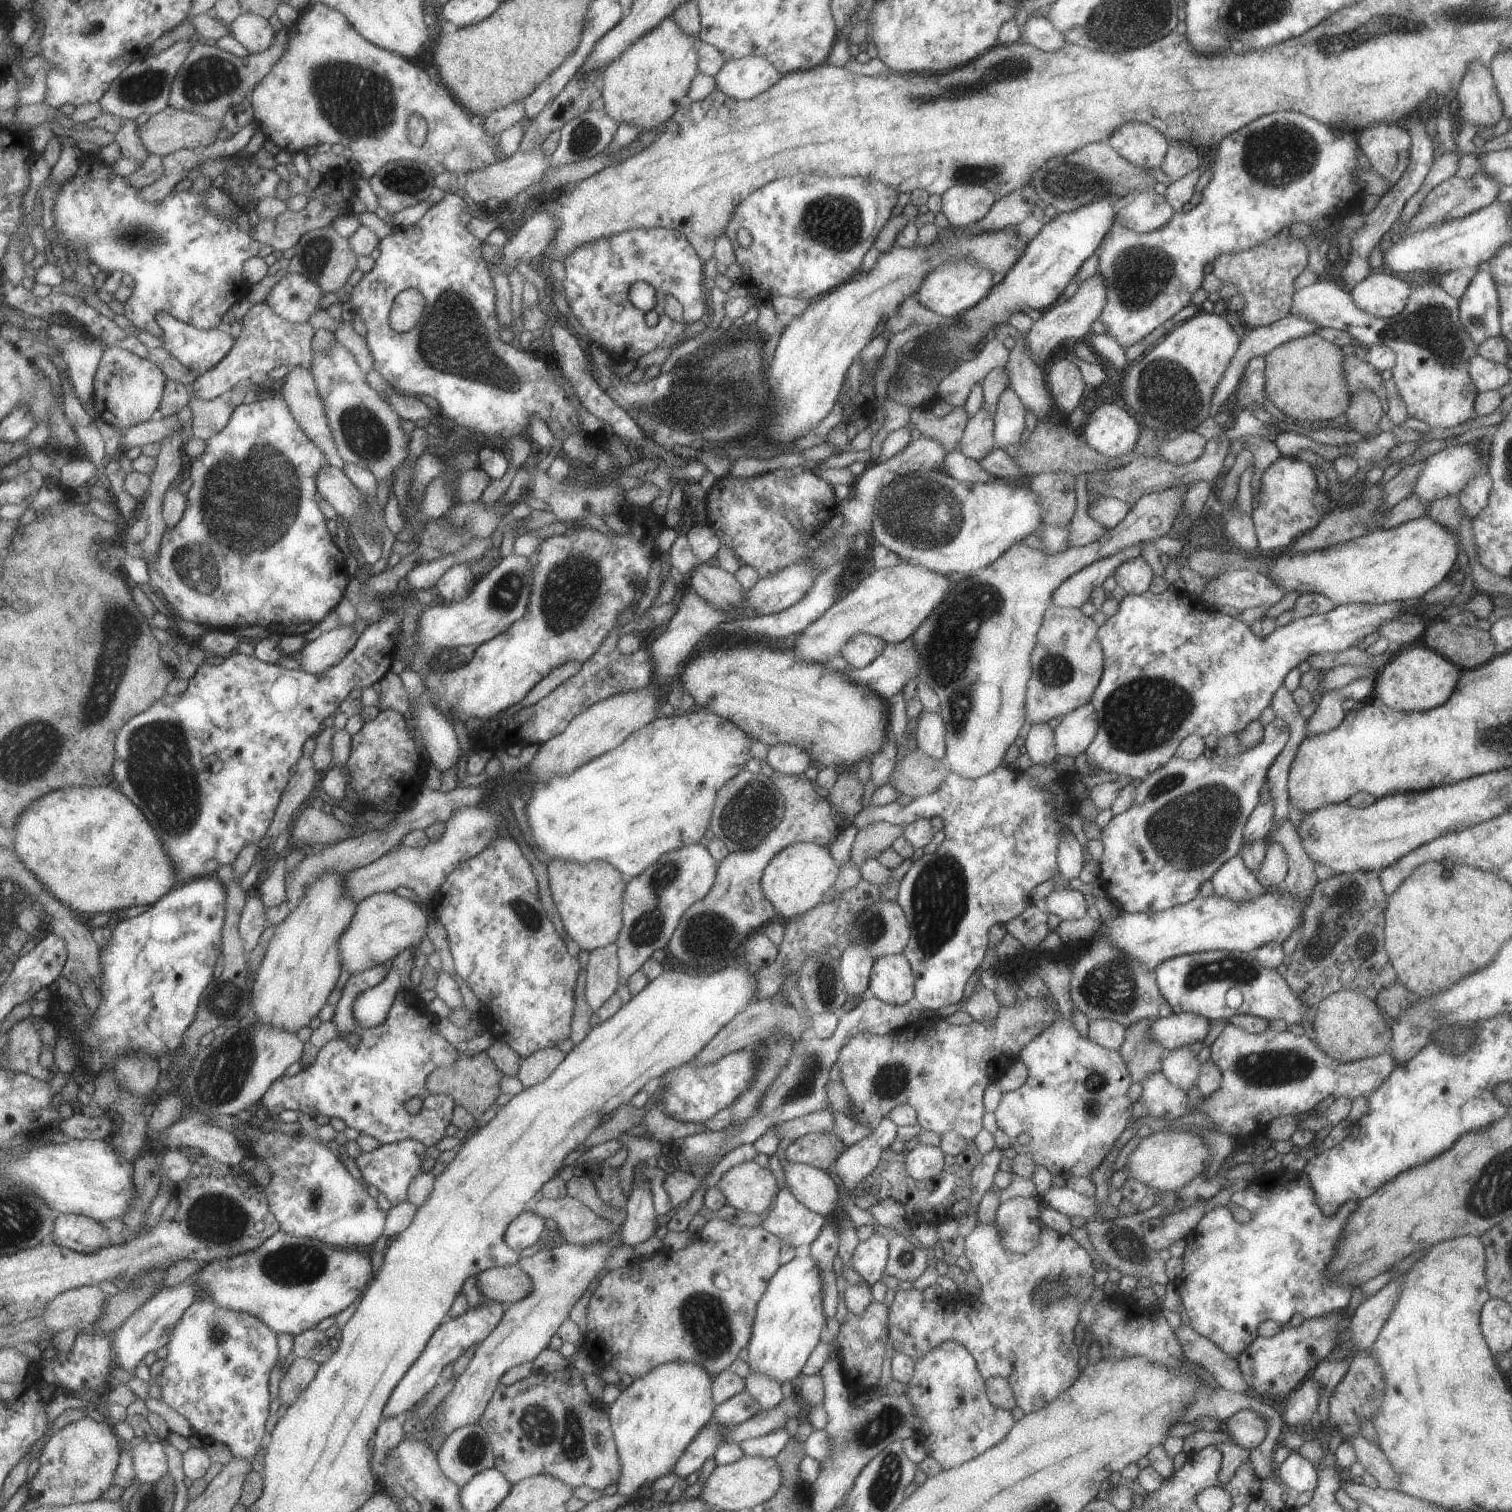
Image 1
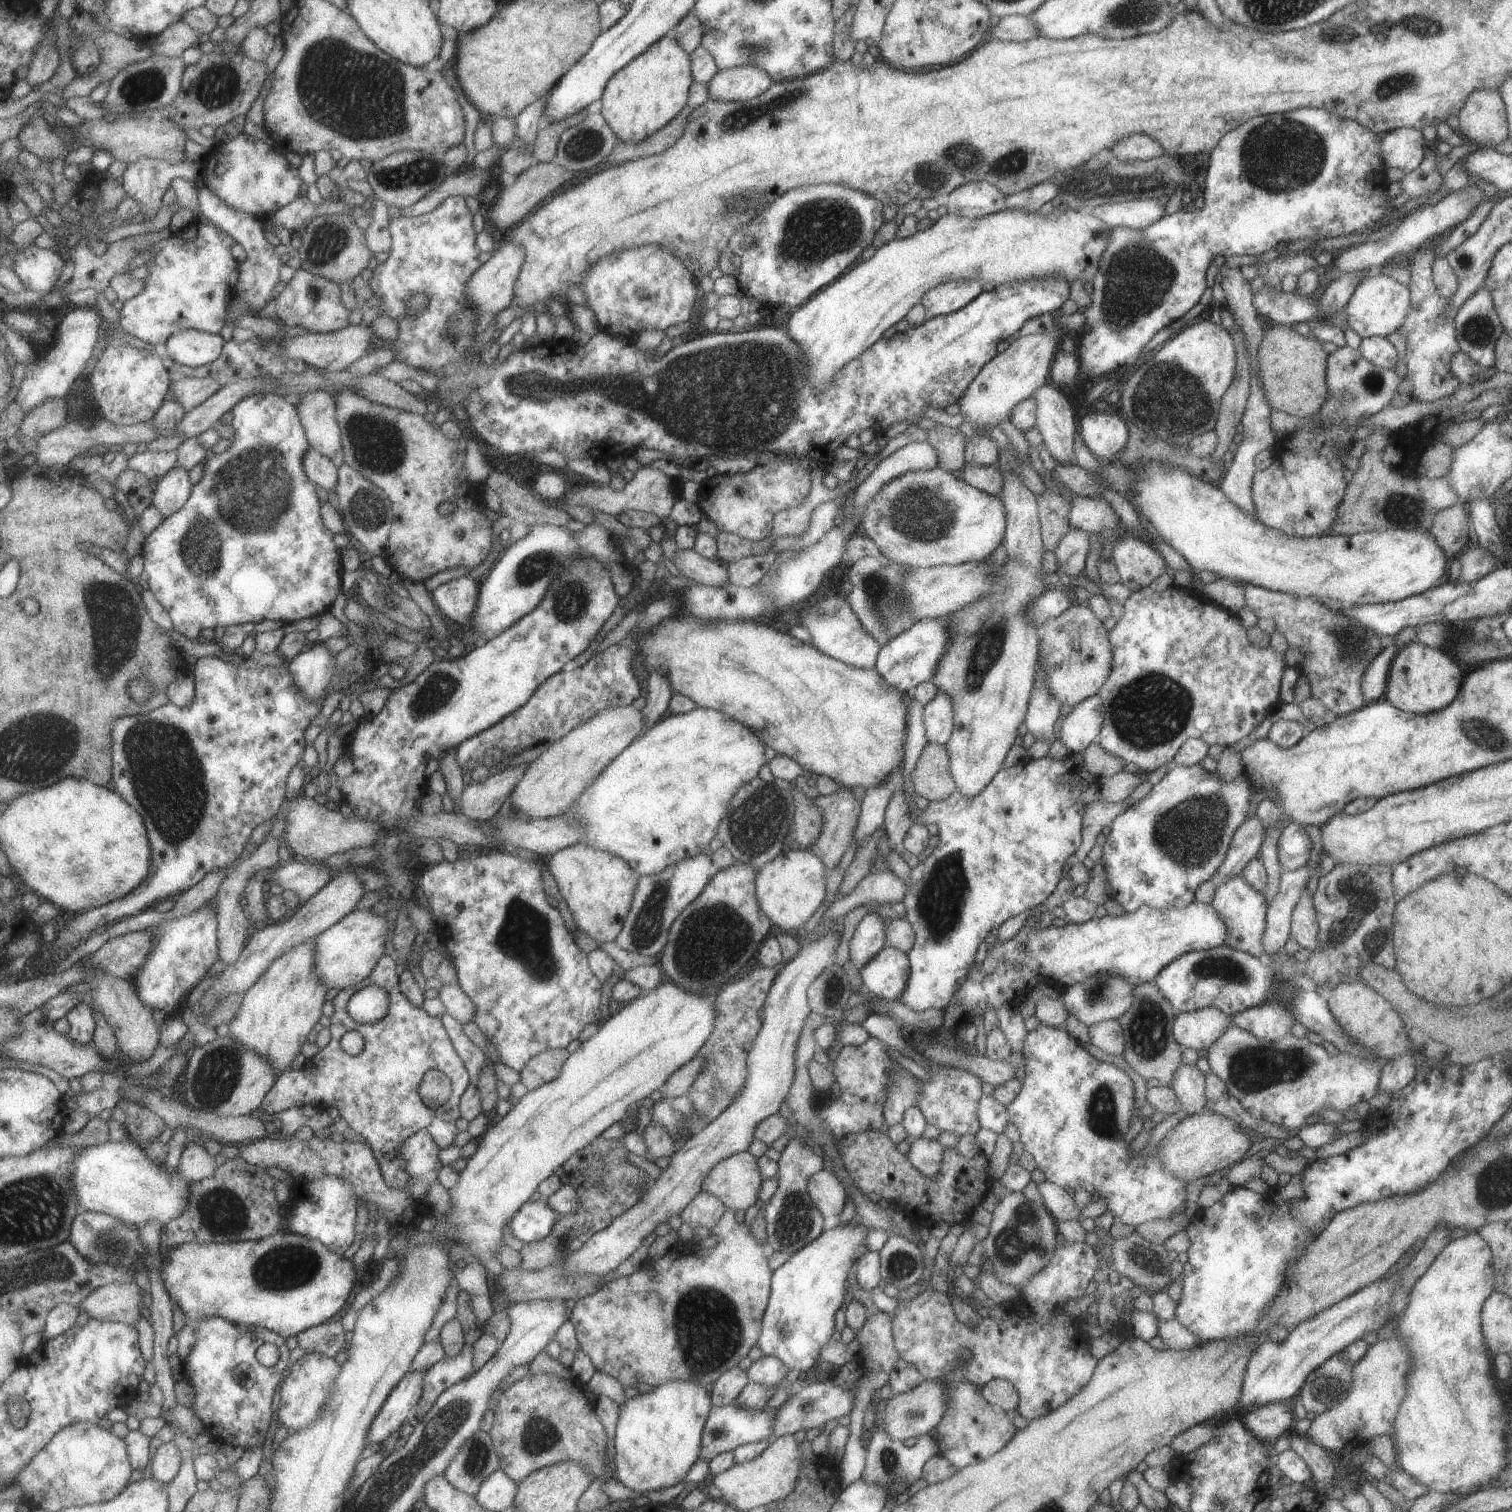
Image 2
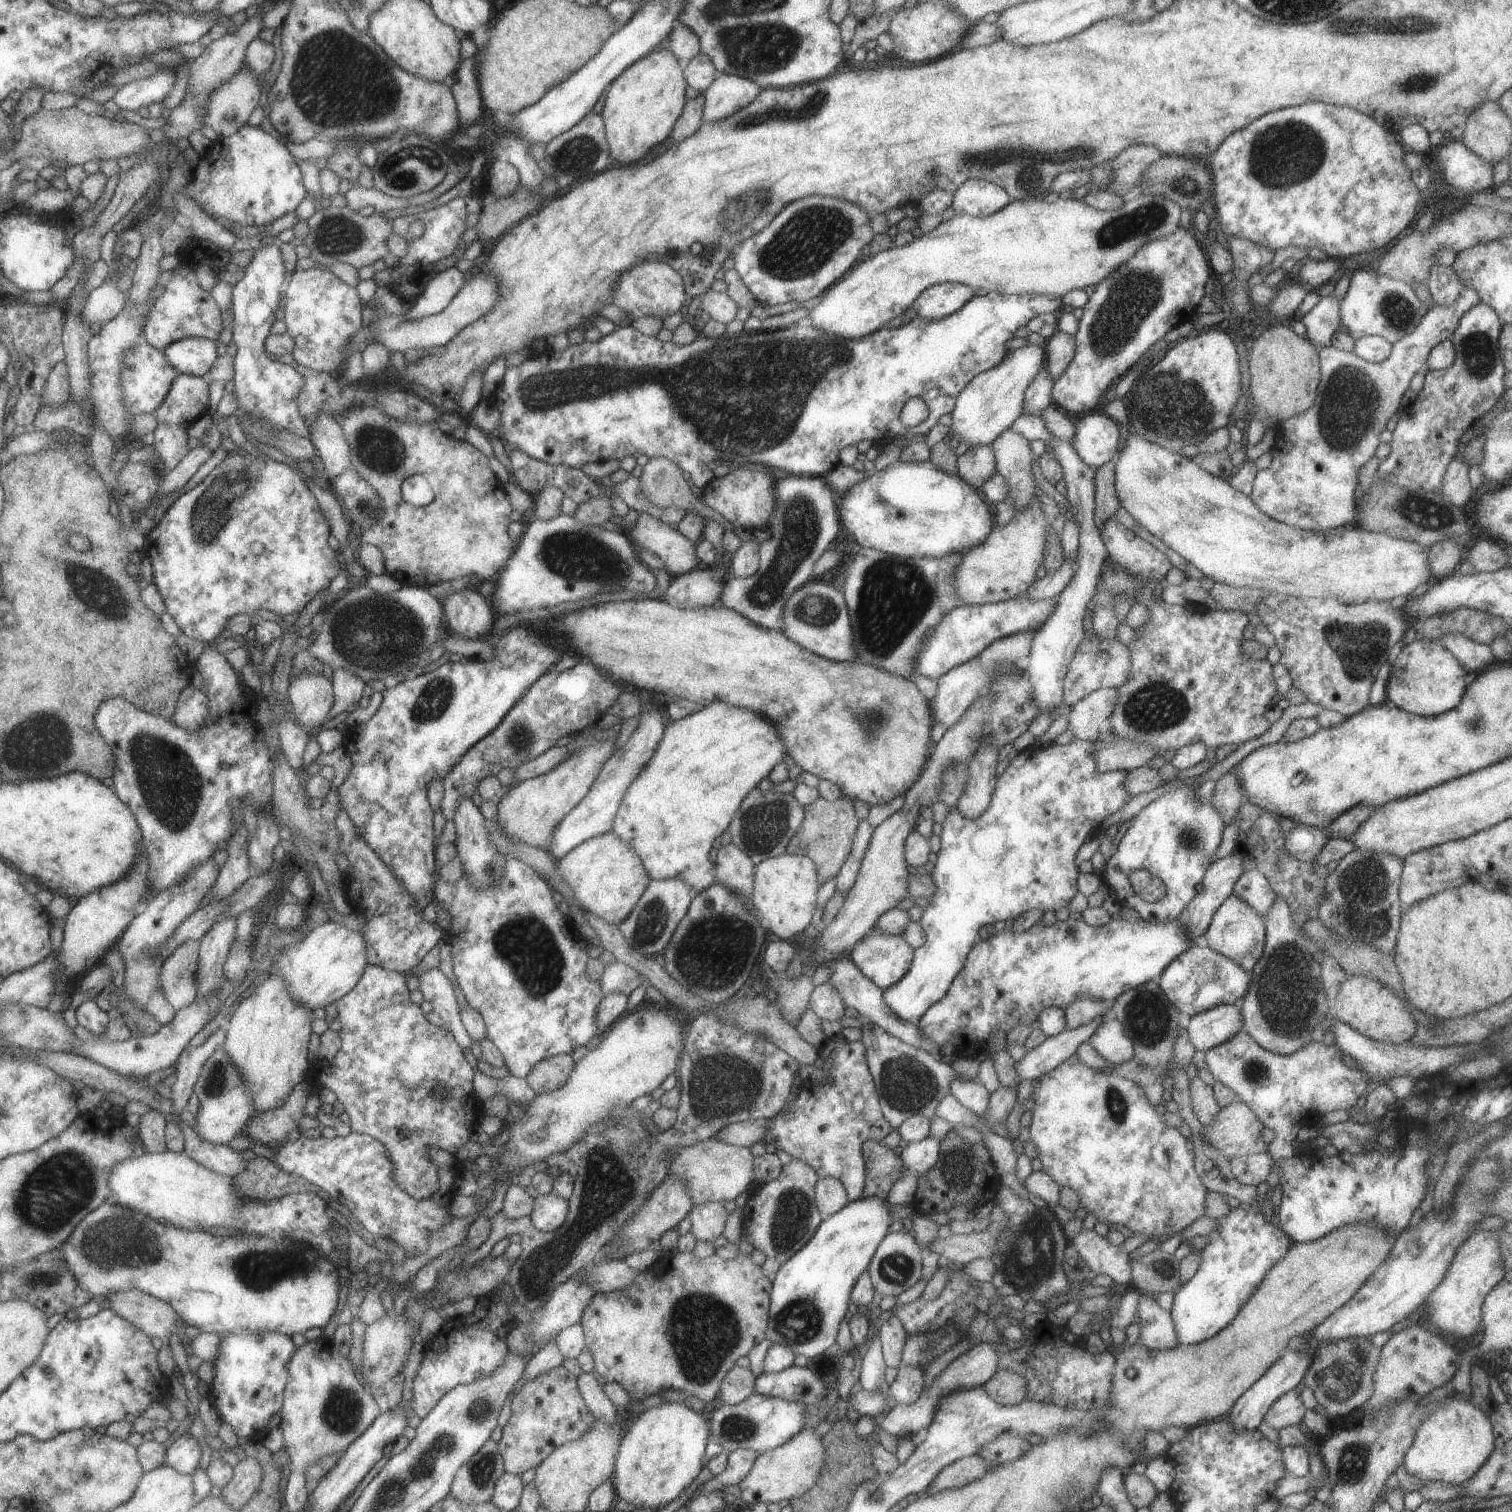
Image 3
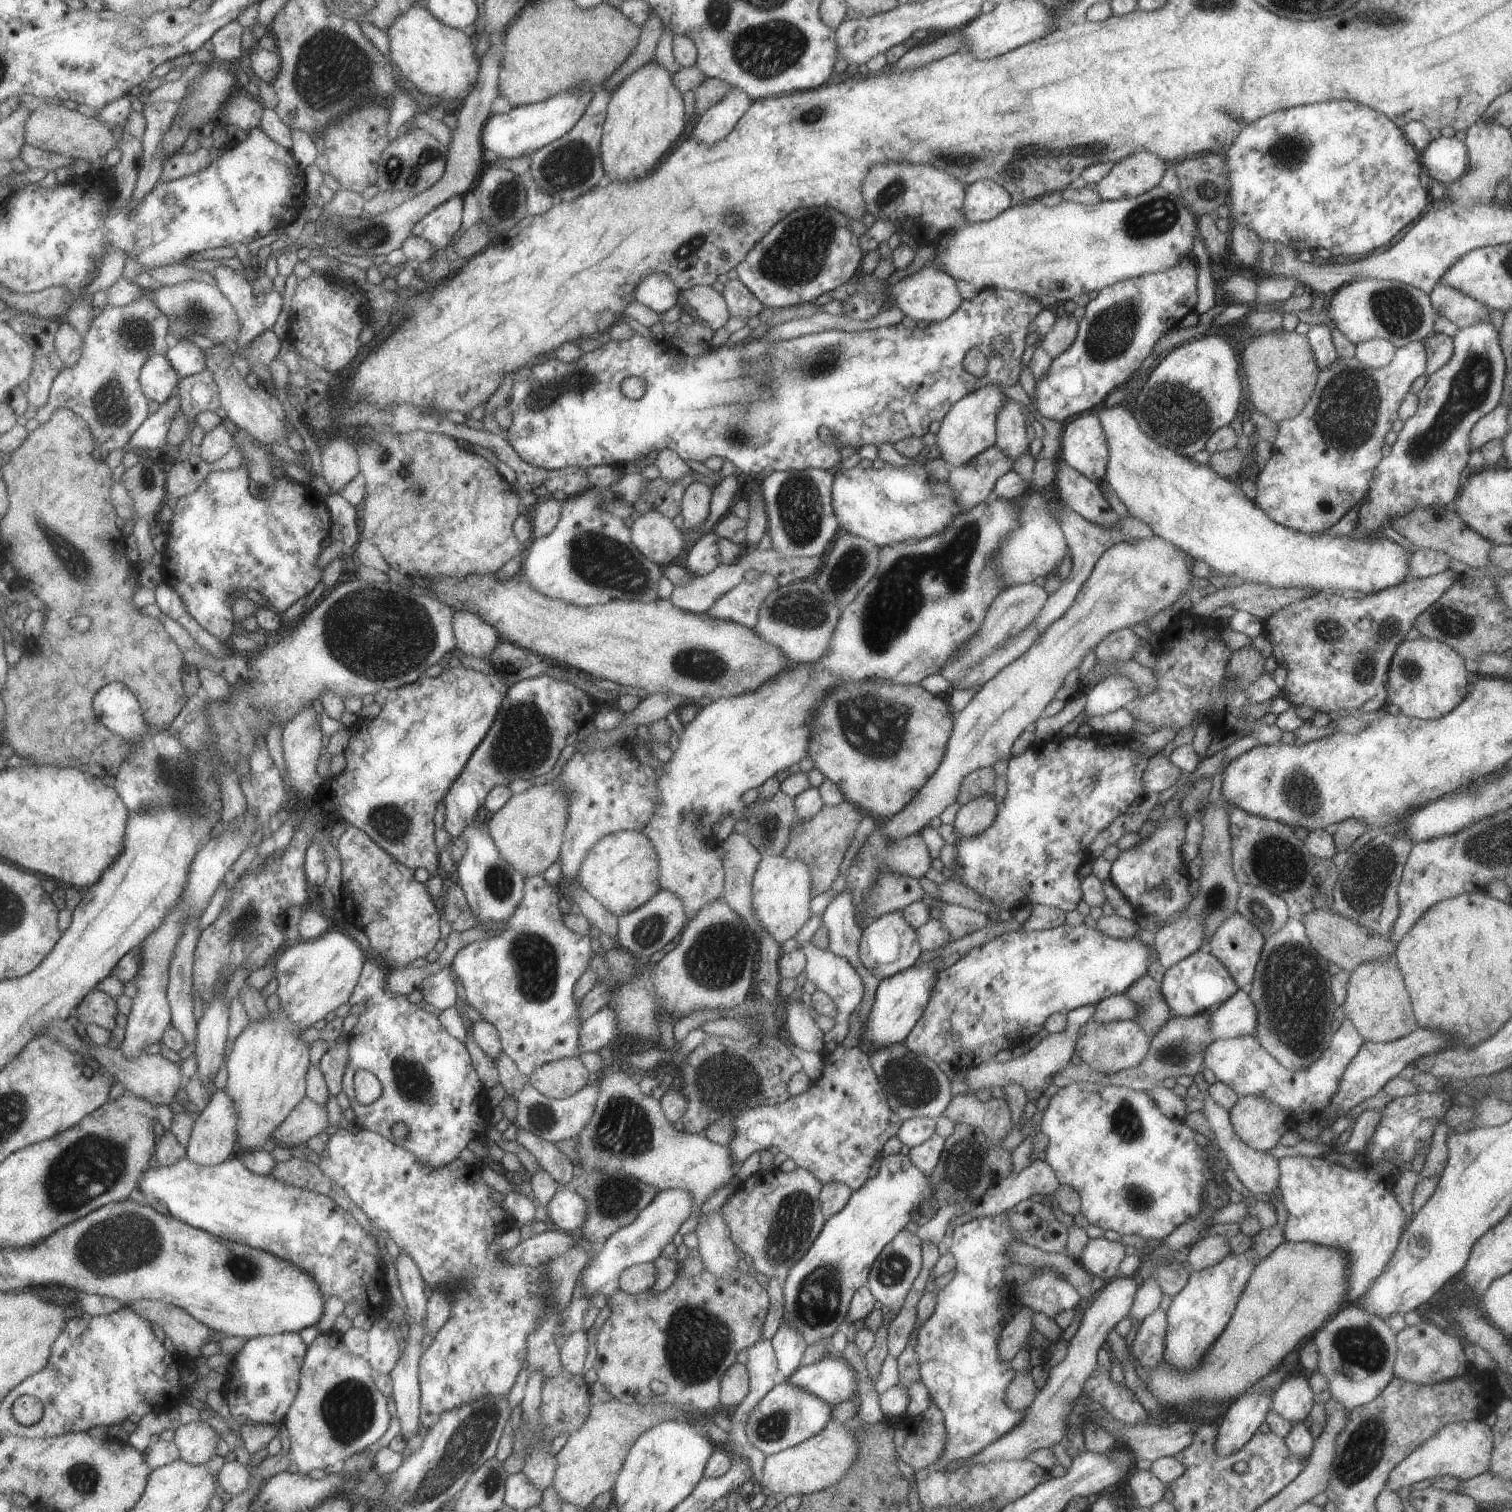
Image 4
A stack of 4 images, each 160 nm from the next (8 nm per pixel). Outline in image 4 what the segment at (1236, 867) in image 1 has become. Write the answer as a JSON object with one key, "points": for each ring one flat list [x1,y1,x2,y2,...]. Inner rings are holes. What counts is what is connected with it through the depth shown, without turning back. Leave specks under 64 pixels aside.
{"points":[[1233,912,1213,932,1211,941,1207,942,1205,949,1227,968,1227,972,1231,974,1231,978,1237,984,1237,989,1248,989,1253,979,1254,969,1257,965,1257,960,1259,960,1264,940,1265,938,1261,935,1261,932,1253,924,1250,924,1241,914]]}

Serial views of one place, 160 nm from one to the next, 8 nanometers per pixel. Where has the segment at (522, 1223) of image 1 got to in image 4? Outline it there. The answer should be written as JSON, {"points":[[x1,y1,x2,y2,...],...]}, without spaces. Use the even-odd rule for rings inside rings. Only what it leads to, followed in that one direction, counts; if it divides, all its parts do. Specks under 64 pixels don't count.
{"points":[[570,1187,559,1188,544,1207,551,1223,561,1231,578,1230,585,1220,585,1200]]}

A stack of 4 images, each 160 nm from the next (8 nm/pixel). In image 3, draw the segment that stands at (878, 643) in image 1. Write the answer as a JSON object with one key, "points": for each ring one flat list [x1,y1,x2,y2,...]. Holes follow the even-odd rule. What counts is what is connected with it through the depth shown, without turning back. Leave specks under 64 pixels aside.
{"points":[[817,580,805,582,791,592,784,604,781,616,783,628,780,632,785,638,827,660,857,661,855,654,858,652,853,650,853,626,849,621,849,612,843,594,832,584,823,584]]}

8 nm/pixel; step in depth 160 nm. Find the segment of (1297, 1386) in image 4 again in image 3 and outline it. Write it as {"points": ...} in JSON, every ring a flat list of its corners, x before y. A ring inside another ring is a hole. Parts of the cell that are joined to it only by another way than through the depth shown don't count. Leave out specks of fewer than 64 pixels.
{"points":[[1293,1389,1277,1398,1267,1408,1262,1423,1276,1432,1281,1430,1281,1428,1287,1428,1287,1426,1302,1425,1301,1419,1306,1409,1303,1407,1299,1395]]}

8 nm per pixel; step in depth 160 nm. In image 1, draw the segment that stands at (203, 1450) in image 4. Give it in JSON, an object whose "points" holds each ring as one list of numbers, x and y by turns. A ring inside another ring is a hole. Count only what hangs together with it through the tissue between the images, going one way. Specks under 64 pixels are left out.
{"points":[[137,1440,134,1465,137,1471,136,1478,143,1484,157,1484,164,1476,169,1475,169,1460,161,1443]]}

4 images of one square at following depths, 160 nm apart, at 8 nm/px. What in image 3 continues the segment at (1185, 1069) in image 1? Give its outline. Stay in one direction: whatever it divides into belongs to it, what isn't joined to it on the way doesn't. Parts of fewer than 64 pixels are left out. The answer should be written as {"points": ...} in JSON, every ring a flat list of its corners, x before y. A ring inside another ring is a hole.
{"points":[[1198,1076,1188,1082,1189,1100,1191,1110,1201,1125,1211,1124,1215,1120,1215,1114,1221,1110,1217,1105,1212,1092,1212,1086,1207,1086]]}

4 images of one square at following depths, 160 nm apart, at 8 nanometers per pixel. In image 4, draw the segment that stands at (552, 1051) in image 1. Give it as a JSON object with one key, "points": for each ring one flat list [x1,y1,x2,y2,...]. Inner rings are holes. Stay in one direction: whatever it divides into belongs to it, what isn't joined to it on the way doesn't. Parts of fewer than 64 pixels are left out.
{"points":[[568,1057,539,1066,529,1076,529,1085,547,1098,563,1099,588,1085,591,1078,578,1057]]}

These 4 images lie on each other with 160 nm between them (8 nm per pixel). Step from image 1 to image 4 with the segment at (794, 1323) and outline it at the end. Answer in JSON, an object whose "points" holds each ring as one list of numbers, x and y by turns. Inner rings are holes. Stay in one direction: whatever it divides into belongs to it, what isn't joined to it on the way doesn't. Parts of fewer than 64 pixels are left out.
{"points":[[901,1154,885,1155,879,1161,877,1175,870,1176,859,1188,851,1192,847,1204,833,1216,825,1220,817,1238,813,1240,809,1250,805,1252,799,1262,795,1262,785,1280,783,1280,783,1316,782,1320,789,1322,805,1340,805,1346,830,1340,837,1329,842,1328,846,1322,850,1301,853,1292,866,1284,870,1267,875,1258,895,1238,895,1234,904,1229,907,1222,911,1221,911,1212,919,1210,919,1204,933,1196,933,1186,929,1177,925,1176,919,1168,911,1164,908,1156]]}

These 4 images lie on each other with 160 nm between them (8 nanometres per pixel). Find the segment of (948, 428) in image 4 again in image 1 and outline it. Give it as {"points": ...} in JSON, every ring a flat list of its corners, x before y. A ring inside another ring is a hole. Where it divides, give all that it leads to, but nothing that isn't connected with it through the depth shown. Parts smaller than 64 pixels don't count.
{"points":[[1097,272,1078,285,1073,297,1063,299,1042,312,1042,318,1035,320,1031,330,1024,334,1024,344,1031,360,1038,366,1048,366,1054,358,1053,352,1060,348,1061,342,1082,340,1091,330,1091,323,1098,318,1106,299,1106,288]]}

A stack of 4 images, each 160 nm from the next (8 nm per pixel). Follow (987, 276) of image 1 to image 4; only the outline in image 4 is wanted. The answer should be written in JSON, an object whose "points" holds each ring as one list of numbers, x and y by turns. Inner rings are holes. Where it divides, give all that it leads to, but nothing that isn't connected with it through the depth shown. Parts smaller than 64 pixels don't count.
{"points":[[927,265,915,274,902,278,891,287,891,292,893,292,893,306,899,308,904,316,908,316,920,325,937,323,948,318,962,302,956,287,956,280]]}

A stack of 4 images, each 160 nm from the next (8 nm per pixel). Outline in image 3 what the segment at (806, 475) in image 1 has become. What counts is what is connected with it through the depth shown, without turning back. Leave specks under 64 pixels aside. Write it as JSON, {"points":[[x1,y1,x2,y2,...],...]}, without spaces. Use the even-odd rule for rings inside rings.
{"points":[[760,467,731,470,721,478,713,477,706,486,703,486,701,500,707,508,711,508,715,514,727,520,727,524,731,524,732,527,739,527,747,532,765,529,775,506,773,484,776,479,777,475]]}

